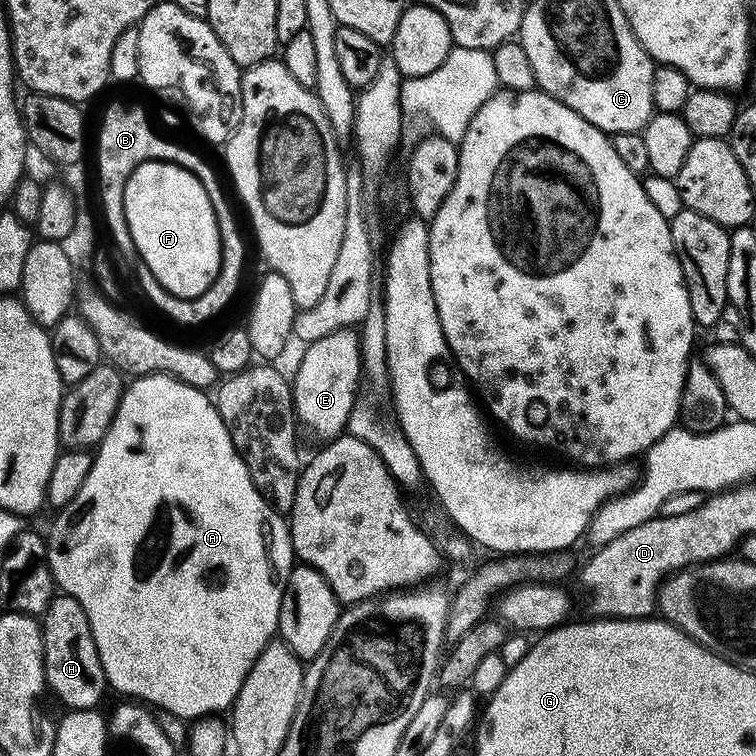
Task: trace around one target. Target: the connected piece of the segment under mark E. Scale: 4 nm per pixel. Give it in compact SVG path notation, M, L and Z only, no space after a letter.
M355 327L338 329L324 338L309 343L304 348L304 357L296 368L296 377L291 377L292 401L296 407L296 419L299 427L304 428L320 442L331 442L348 427L351 410L358 403L356 387L362 382L362 365L360 354L360 332Z

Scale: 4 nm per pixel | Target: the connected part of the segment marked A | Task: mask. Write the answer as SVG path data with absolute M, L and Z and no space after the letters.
M159 374L135 377L125 387L124 397L114 414L110 430L95 449L92 469L86 482L82 482L74 499L55 513L56 521L52 529L46 532L52 579L63 595L73 596L82 610L86 610L86 618L90 618L90 630L98 646L98 658L102 658L102 670L113 693L121 692L124 695L121 697L147 702L153 709L181 716L185 722L224 714L231 709L250 666L279 629L281 600L294 567L289 525L285 517L283 520L268 505L271 503L252 480L255 480L254 473L237 452L232 436L207 391L184 384L173 376Z

